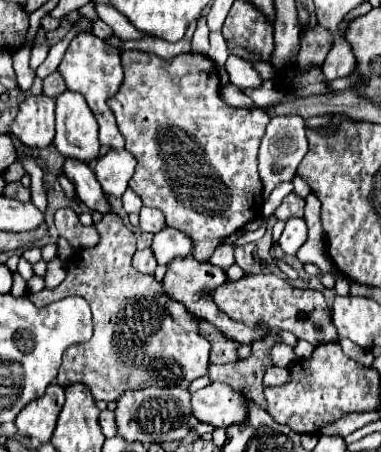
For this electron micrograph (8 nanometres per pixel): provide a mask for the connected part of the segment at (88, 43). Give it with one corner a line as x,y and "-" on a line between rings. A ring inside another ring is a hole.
78,34
70,42
70,46
68,46
68,50
66,50
66,54
58,66
58,72
62,74
68,90
80,92
86,98
92,114
96,116
98,128
100,128
100,134
98,134
100,144
106,148
112,148
112,150
122,150
124,148
122,134
116,126
116,120
114,120
114,114
110,112
110,106
106,104
106,100
118,92
122,78
124,78
122,64
120,64
120,50
114,46
108,46
104,40
100,40
94,34

